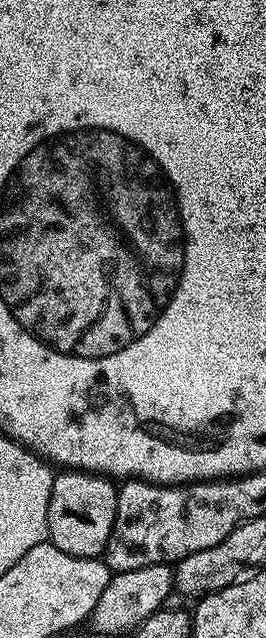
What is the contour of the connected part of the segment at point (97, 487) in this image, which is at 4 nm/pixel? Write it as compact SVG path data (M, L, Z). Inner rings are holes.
M82 471L56 472L49 495L47 535L50 544L65 551L65 555L102 558L113 531L118 498L119 491L114 480Z

